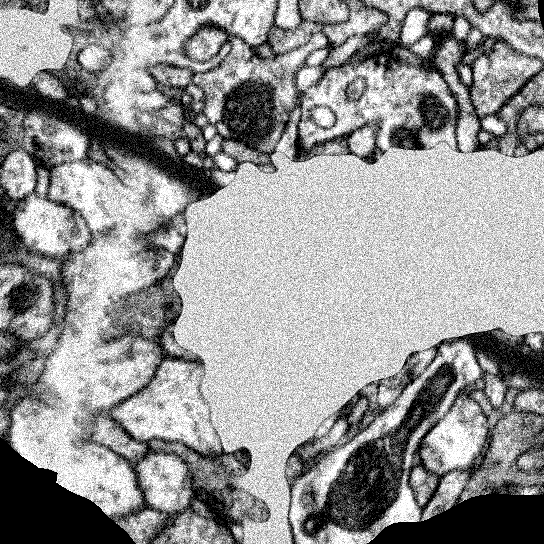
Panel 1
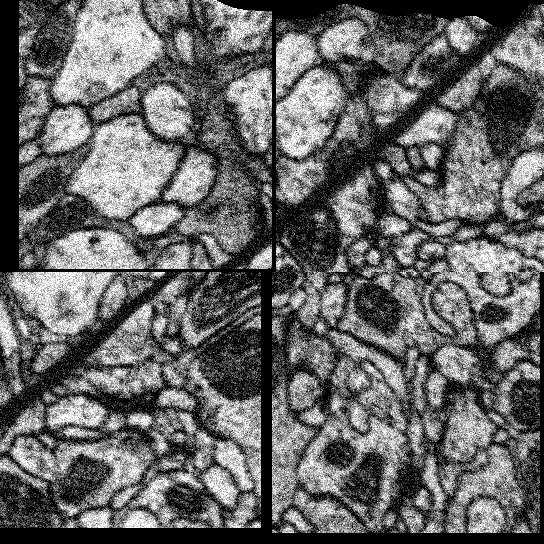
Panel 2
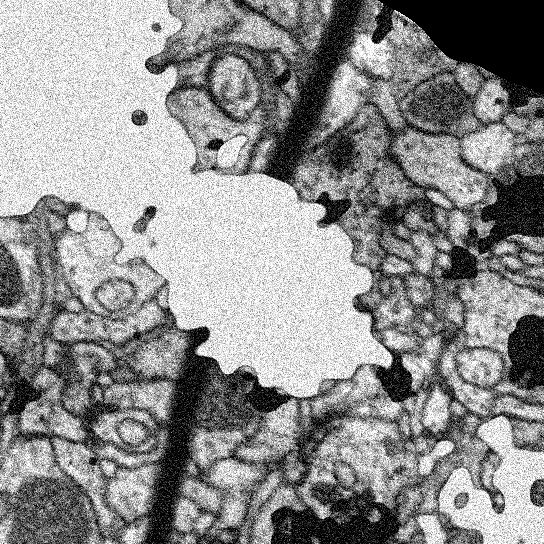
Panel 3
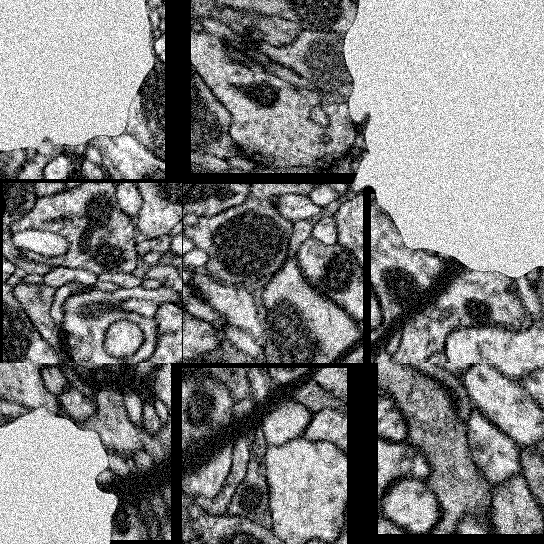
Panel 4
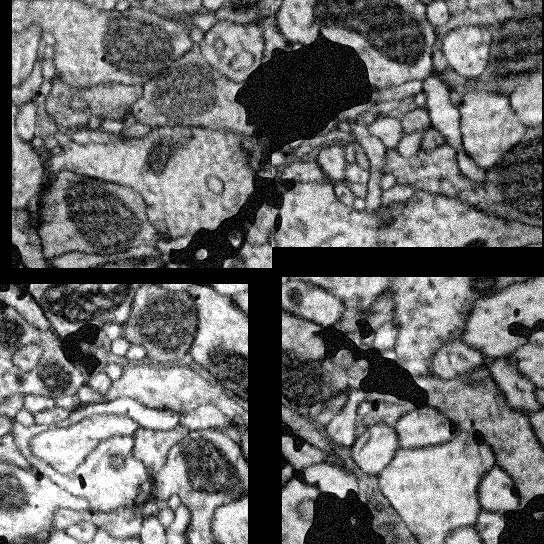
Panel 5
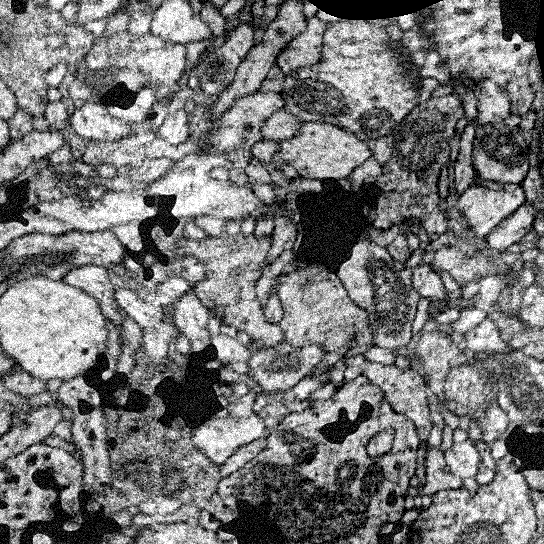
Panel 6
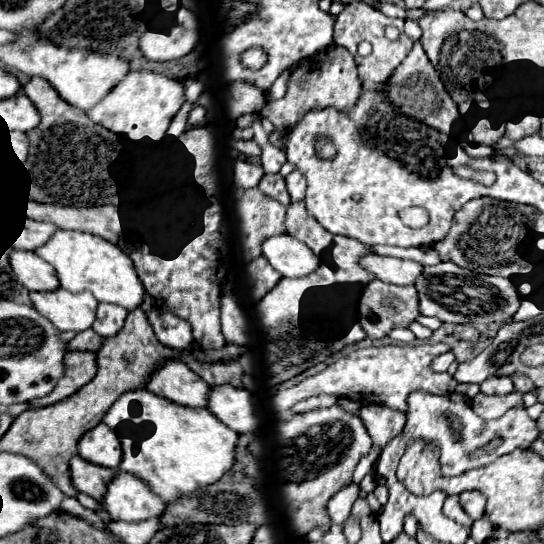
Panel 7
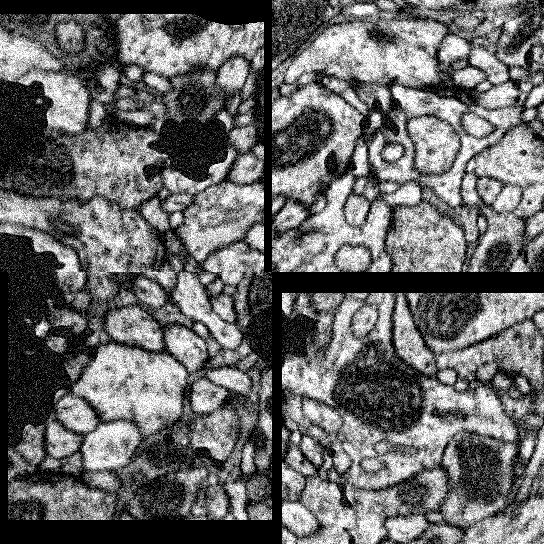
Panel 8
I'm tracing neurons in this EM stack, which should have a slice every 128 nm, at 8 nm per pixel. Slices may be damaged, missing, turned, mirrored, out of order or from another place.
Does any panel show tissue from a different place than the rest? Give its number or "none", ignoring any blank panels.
6

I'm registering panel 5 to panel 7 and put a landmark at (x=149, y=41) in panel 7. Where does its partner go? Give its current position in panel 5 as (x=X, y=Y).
(x=499, y=57)

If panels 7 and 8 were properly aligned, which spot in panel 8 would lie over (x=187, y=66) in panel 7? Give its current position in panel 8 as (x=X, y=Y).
(x=94, y=73)

